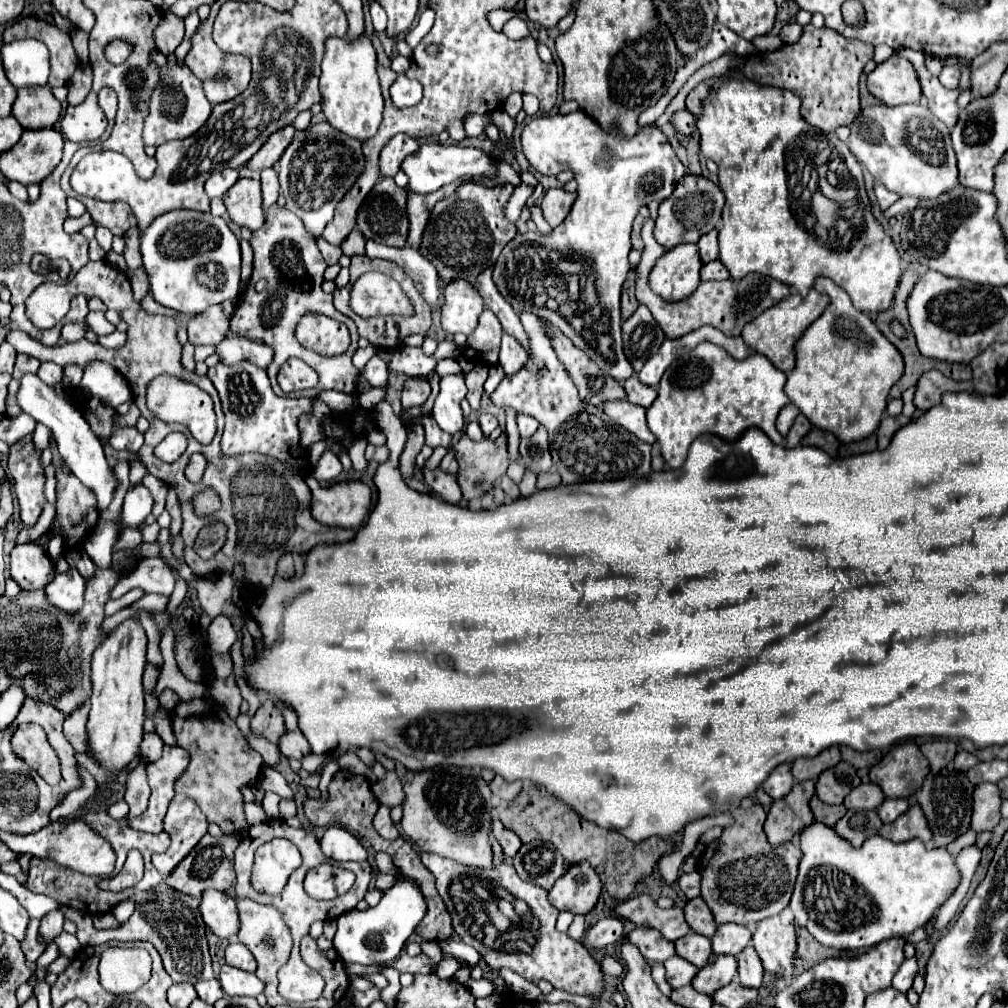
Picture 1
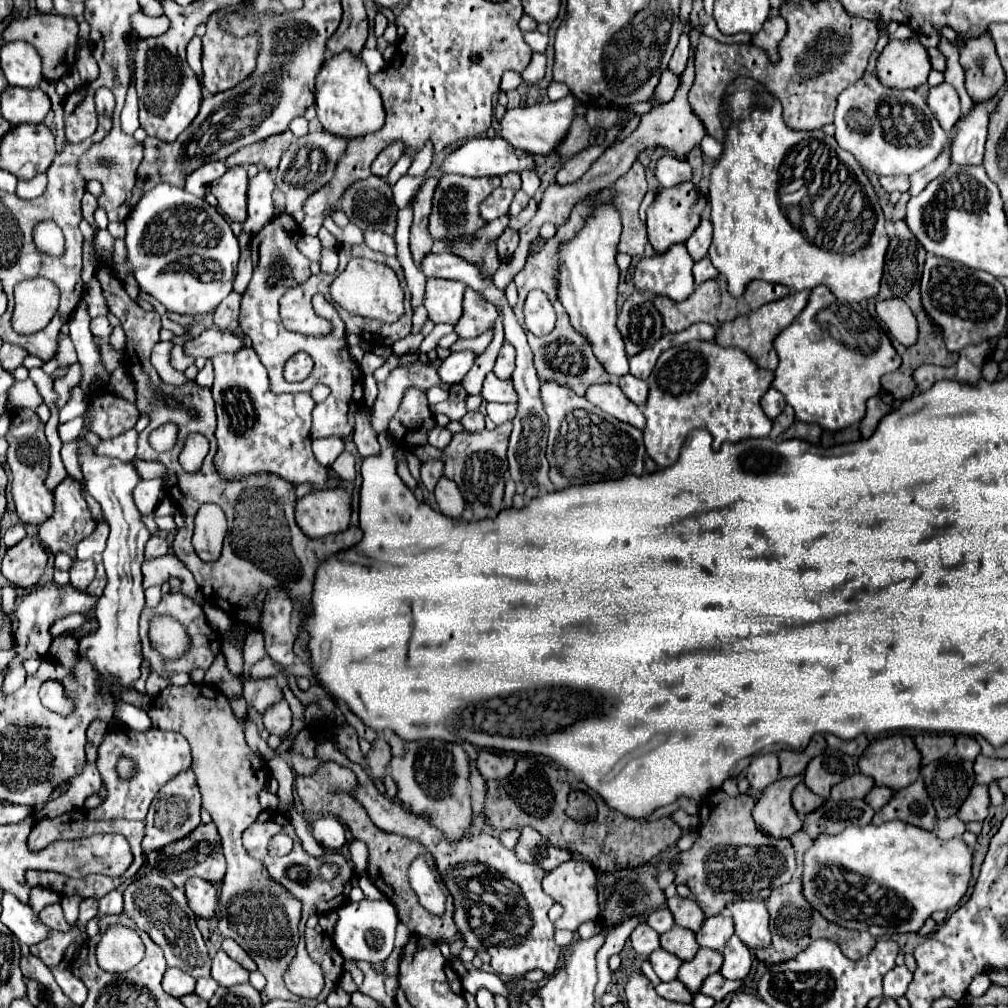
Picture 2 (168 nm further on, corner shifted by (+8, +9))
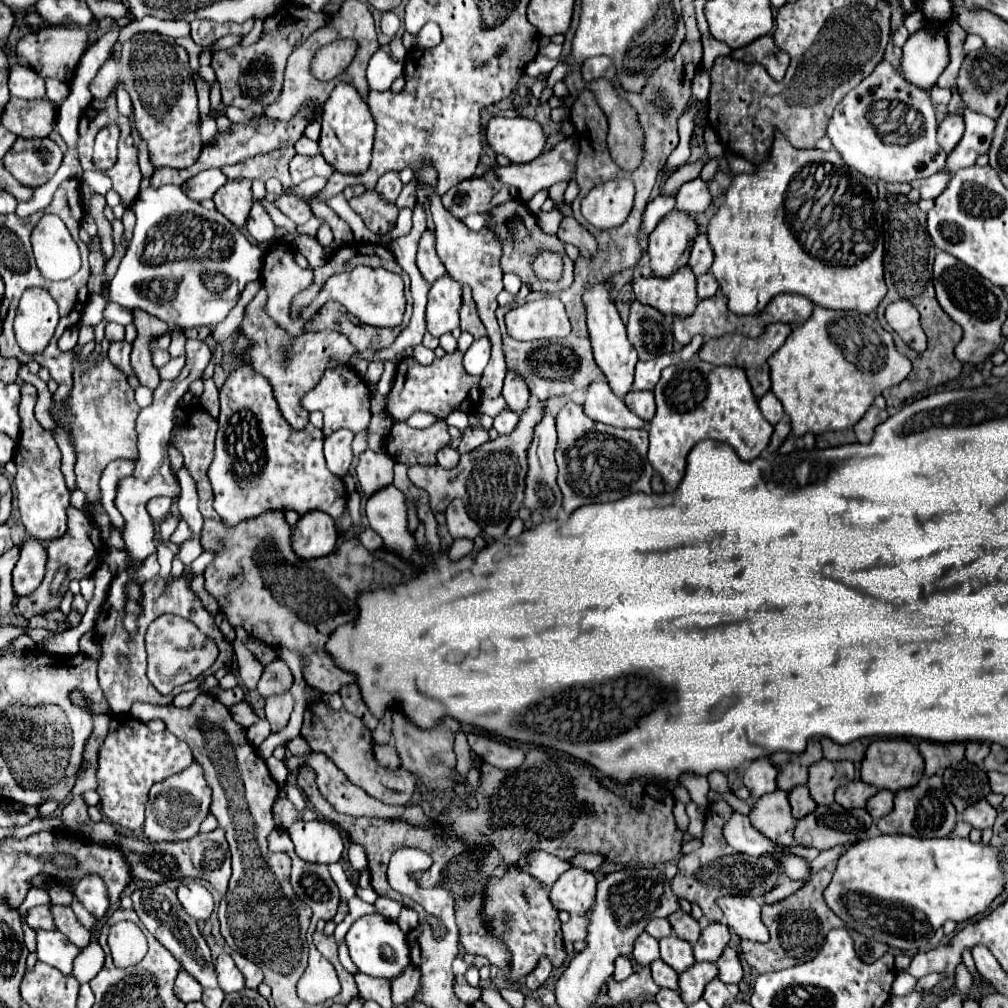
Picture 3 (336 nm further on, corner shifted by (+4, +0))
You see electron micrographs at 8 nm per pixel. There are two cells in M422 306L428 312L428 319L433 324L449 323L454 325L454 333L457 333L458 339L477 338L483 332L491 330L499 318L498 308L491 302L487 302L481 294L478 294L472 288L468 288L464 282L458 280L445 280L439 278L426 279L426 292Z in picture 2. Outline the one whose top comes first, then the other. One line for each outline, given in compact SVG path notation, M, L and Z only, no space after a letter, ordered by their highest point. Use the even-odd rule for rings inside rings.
M426 279L426 292L422 306L433 324L454 325L463 314L463 297L467 286L458 280Z
M466 288L462 306L463 314L454 324L454 333L457 333L458 339L481 336L483 332L491 330L499 318L498 308L472 288Z

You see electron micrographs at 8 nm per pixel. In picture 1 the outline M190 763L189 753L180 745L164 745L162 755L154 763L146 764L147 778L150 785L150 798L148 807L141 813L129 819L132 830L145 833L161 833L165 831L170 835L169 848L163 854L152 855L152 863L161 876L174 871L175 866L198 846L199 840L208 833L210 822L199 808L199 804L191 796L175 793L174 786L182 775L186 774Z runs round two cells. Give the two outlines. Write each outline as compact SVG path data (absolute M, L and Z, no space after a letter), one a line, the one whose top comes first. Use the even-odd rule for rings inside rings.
M177 744L164 745L161 757L146 764L150 798L147 809L129 819L132 830L153 834L163 831L163 819L175 794L174 786L186 774L189 763L189 753Z
M175 793L163 819L163 831L170 835L169 848L163 854L152 855L152 863L161 876L174 871L175 866L198 846L208 833L210 822L191 796Z

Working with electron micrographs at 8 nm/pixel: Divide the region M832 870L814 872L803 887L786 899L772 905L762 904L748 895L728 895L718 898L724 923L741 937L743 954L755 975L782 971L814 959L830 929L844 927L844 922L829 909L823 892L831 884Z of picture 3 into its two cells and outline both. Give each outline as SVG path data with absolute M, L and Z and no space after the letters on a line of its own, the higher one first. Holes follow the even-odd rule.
M823 868L814 872L804 882L803 887L786 899L772 905L764 904L761 908L761 920L768 929L769 941L758 943L750 939L741 938L740 953L743 954L751 970L755 975L782 971L788 967L794 967L814 959L821 945L824 944L825 936L830 929L844 927L844 922L835 912L829 909L823 892L828 884L831 884L832 870Z
M728 895L718 898L724 923L743 939L767 943L769 933L761 920L761 901L748 895Z

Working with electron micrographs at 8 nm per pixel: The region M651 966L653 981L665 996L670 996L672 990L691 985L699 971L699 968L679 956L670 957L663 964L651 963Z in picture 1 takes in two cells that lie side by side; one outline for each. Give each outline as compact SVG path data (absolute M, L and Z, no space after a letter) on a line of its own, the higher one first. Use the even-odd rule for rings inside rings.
M679 956L670 957L663 962L663 966L666 969L667 983L672 987L672 990L691 985L693 977L699 971L699 968Z
M651 963L652 966L652 978L655 981L659 991L665 996L670 996L672 993L672 987L667 983L666 980L666 969L663 964Z

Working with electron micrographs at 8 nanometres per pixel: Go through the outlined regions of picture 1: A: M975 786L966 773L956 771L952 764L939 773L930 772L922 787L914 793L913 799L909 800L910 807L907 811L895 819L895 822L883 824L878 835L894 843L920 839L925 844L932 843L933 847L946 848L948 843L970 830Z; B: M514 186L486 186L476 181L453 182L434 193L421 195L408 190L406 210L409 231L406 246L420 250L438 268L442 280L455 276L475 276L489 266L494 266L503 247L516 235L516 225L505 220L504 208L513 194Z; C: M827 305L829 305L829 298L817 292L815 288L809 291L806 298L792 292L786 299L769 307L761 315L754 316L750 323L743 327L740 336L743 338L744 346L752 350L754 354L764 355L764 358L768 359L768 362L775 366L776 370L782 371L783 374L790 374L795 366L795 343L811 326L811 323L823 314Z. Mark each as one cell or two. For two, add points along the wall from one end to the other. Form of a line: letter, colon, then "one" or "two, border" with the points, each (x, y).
A: two, border (913, 799), (924, 812), (932, 832), (932, 842)
B: two, border (460, 182), (449, 196), (439, 200), (434, 205), (426, 227), (422, 232), (419, 248)
C: one

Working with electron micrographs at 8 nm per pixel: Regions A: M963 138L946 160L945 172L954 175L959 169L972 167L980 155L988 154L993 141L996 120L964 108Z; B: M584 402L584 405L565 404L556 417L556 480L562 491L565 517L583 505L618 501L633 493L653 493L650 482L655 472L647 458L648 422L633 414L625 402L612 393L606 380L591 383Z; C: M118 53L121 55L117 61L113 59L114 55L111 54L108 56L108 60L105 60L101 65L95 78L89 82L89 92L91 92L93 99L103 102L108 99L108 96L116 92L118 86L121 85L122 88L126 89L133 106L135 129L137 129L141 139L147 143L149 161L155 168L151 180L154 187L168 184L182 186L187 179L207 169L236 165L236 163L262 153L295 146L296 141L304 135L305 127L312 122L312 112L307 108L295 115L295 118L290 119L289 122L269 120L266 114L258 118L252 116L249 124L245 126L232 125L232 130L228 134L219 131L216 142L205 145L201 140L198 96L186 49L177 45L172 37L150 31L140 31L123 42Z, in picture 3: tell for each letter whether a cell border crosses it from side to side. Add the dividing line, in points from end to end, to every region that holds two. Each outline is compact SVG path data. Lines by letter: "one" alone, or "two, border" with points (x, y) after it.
A: one
B: two, border (582, 405), (583, 411), (588, 416), (605, 424), (617, 427), (646, 427)
C: two, border (205, 145), (199, 152), (198, 159), (185, 168), (170, 166), (155, 168)

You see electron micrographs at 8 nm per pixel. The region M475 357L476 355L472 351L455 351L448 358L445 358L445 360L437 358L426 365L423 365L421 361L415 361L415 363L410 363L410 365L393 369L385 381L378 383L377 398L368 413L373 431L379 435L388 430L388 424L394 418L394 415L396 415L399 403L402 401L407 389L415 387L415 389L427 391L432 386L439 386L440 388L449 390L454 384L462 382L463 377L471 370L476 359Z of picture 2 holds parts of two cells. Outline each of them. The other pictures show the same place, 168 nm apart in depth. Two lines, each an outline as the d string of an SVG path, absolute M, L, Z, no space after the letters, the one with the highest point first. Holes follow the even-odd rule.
M472 351L452 352L438 366L438 376L441 382L449 387L462 382L463 377L471 370L475 357Z
M437 358L426 365L415 361L410 365L396 367L385 381L378 383L377 398L368 413L371 427L377 435L388 430L388 424L396 415L399 403L410 387L424 391L432 386L450 389L439 379L438 366L441 362L442 360Z

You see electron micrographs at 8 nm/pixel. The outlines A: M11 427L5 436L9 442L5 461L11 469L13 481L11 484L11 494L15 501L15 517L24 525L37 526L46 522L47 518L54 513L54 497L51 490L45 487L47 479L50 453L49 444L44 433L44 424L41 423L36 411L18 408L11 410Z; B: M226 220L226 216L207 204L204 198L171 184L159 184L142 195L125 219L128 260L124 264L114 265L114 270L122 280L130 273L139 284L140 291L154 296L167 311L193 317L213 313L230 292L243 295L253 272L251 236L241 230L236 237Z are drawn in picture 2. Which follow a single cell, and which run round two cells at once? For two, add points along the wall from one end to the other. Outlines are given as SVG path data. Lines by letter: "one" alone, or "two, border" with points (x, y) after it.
A: one
B: two, border (236, 237), (239, 257), (232, 282), (232, 290)

